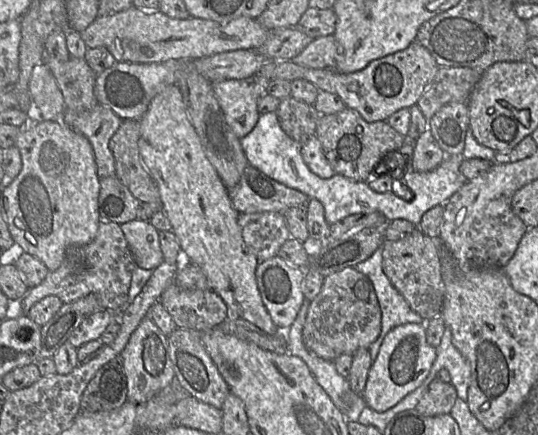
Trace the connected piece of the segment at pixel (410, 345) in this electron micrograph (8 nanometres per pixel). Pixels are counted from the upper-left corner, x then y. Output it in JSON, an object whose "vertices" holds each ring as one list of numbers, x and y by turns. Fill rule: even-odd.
{"vertices":[[410,323,393,328,373,361,361,396,367,407,383,412,400,402,424,381,436,358,436,348,426,340,426,325]]}

